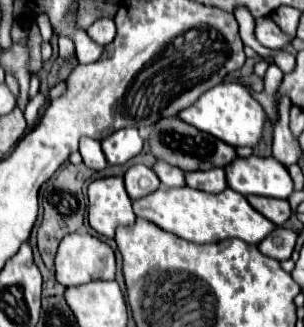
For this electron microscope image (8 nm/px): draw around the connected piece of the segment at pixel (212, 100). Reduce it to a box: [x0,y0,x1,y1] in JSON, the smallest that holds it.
[177,83,267,147]

